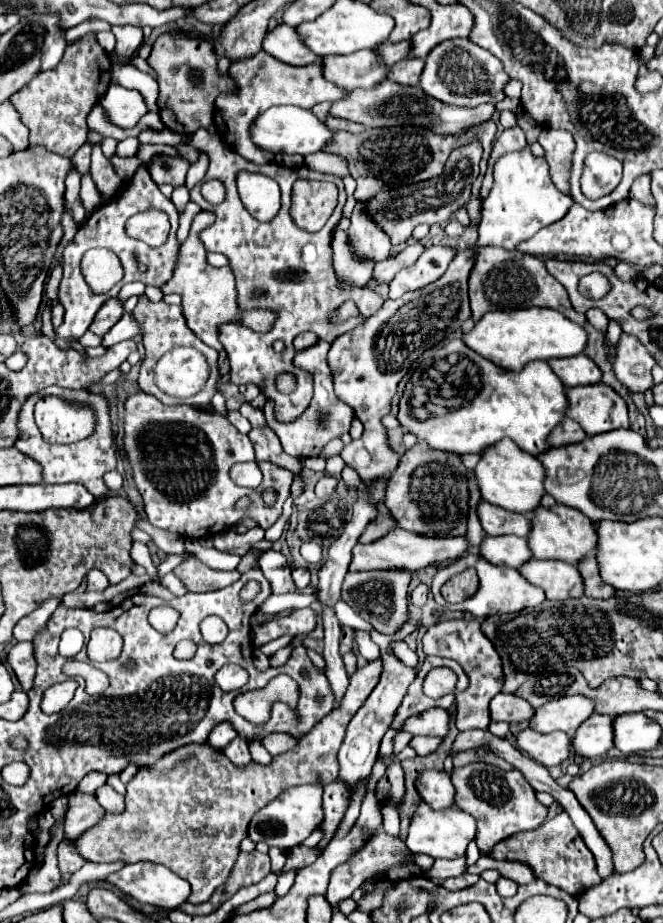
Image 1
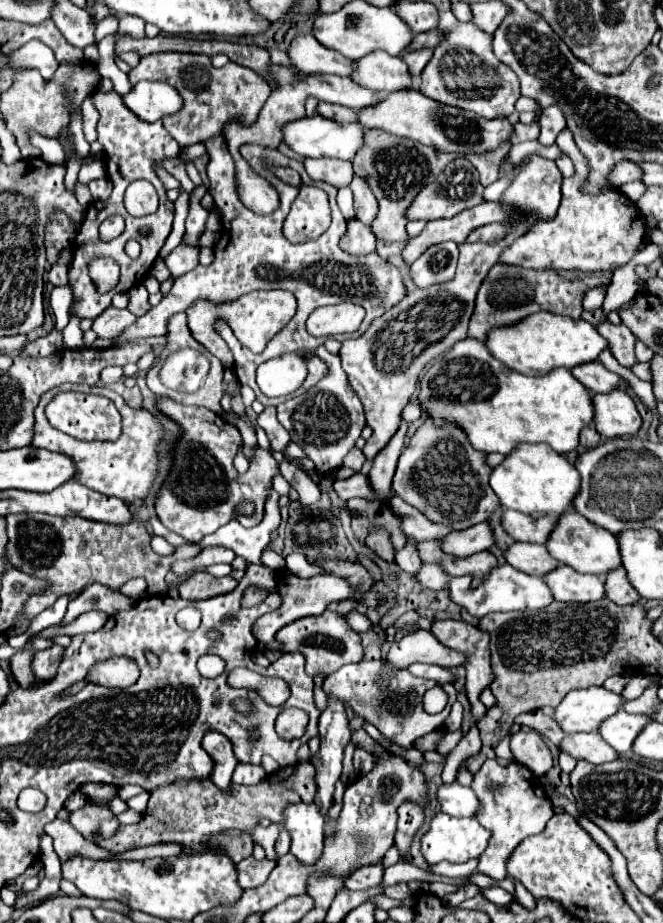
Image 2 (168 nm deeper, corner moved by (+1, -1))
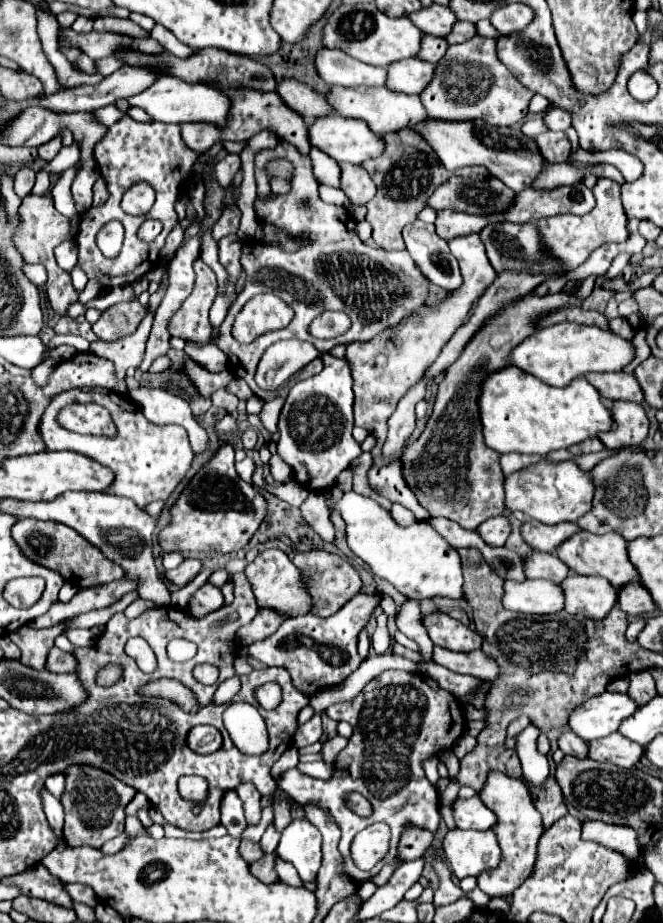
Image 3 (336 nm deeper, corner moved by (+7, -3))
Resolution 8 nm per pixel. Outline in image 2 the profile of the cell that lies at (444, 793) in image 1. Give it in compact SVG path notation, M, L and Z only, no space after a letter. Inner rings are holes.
M442 784L438 788L438 800L442 804L442 812L454 818L474 818L480 806L472 788L456 784Z

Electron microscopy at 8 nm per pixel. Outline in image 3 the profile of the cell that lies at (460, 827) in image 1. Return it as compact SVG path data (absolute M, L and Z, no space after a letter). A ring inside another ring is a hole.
M450 830L442 840L442 860L458 876L478 876L478 872L496 868L500 862L500 848L494 832Z

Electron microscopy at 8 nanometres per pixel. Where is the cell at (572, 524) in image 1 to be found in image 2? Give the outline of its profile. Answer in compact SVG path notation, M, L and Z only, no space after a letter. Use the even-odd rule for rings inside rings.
M568 512L568 514L560 516L560 522L558 522L556 530L552 532L552 538L548 538L546 548L560 564L568 564L582 574L606 576L614 568L622 566L618 538L612 532L608 532L600 526L594 526L592 522L588 522L578 512Z

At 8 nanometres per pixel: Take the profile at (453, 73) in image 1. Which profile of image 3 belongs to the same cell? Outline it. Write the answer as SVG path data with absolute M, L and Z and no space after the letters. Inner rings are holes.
M480 34L472 36L462 44L454 44L446 50L446 56L434 70L434 80L424 88L420 100L434 120L476 120L482 118L486 124L512 126L528 114L528 102L534 94L526 90L510 74L510 70L496 56L496 40Z

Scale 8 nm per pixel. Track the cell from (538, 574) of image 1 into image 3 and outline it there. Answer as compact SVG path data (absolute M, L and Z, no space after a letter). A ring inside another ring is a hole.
M570 574L560 586L564 592L564 610L594 620L604 618L618 600L616 588L600 576Z

